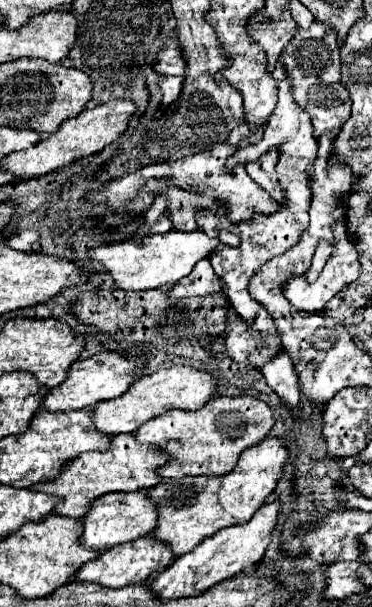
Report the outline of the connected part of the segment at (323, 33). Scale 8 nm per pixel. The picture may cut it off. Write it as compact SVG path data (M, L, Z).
M313 21L309 29L297 29L293 39L279 55L279 63L283 65L285 75L291 81L291 95L295 103L309 113L317 139L327 131L339 129L347 121L347 115L351 115L351 99L339 81L341 59L337 33L331 31L327 23Z

